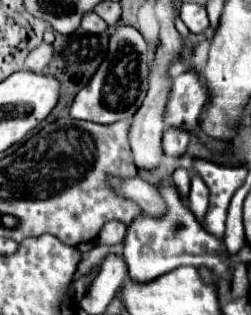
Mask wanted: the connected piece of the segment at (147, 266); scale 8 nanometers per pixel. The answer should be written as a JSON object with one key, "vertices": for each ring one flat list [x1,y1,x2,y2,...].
{"vertices":[[163,183,159,191,167,199,167,215,163,219,151,219,143,213,141,219,135,219,135,225,127,229,123,257,129,271,129,279,135,283,149,283,181,265,193,265,207,267,215,273,217,279,225,279,231,283,231,255,227,253,225,243,215,235,207,233,195,221,193,213,189,211,189,205,179,197,177,189,171,183]]}

